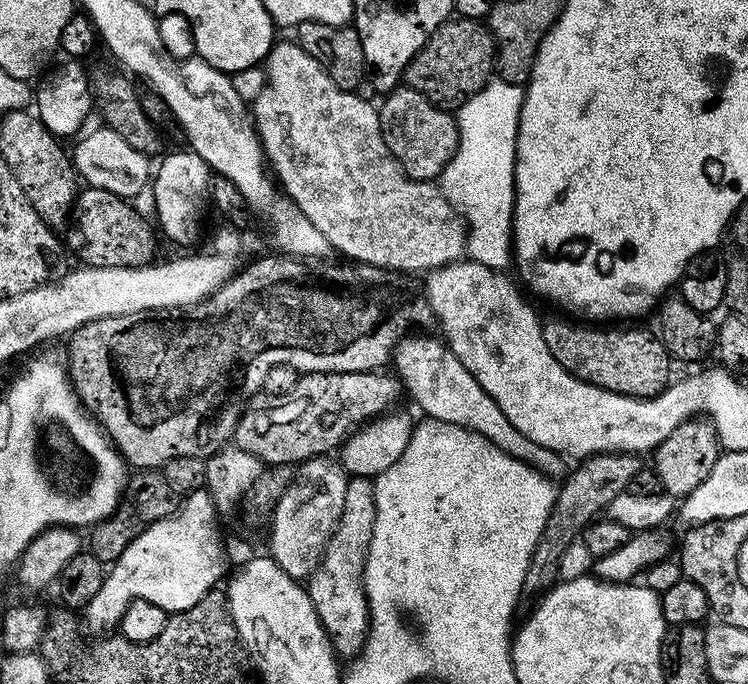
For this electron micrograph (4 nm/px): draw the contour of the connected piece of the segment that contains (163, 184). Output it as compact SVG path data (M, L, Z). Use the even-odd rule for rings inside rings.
M191 150L183 151L169 151L159 161L161 164L157 168L155 165L154 175L150 180L150 191L156 203L154 217L156 216L155 223L158 228L160 223L161 230L176 244L192 244L200 236L204 203L207 205L210 200L210 169L198 154Z

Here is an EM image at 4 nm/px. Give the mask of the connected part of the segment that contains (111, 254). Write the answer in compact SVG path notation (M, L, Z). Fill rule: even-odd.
M87 186L81 187L79 189L78 195L76 197L76 202L74 205L74 220L76 216L76 244L80 247L80 256L82 258L81 261L85 265L90 267L138 267L143 266L149 261L153 259L152 251L156 248L156 240L152 237L152 228L153 225L149 223L147 224L145 217L137 213L135 207L125 197L123 196L115 196L114 194L110 194L110 190L102 190L101 188L89 188Z

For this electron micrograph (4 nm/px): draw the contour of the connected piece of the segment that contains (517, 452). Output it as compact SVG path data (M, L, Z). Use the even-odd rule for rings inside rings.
M413 334L400 341L394 353L395 375L398 377L403 389L412 395L412 400L424 411L423 415L429 420L441 420L454 426L469 428L479 436L484 436L491 444L498 446L508 456L515 460L522 460L532 465L538 472L549 478L556 478L560 471L565 471L565 461L554 450L546 450L534 442L530 442L502 414L498 402L478 386L478 382L458 362L458 358L443 339L431 340L428 334Z

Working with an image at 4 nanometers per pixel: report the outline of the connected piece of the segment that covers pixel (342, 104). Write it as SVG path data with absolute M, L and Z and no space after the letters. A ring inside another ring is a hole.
M291 39L288 40L282 41L281 44L280 41L273 43L272 49L268 51L266 86L260 91L258 98L250 108L256 132L263 144L264 155L270 161L271 171L274 173L283 195L292 200L298 210L322 232L330 248L336 252L340 251L344 255L341 257L347 258L349 261L373 264L379 268L390 268L393 272L405 274L427 274L434 268L456 263L465 255L466 245L469 241L466 225L460 213L454 210L454 206L450 206L450 202L440 193L439 187L435 183L427 180L412 180L404 173L404 167L392 156L392 151L388 149L386 138L380 129L380 114L377 105L370 101L363 101L362 98L356 96L355 92L347 92L339 88L317 60L310 58L310 54L306 54L306 50L302 50L299 44Z

